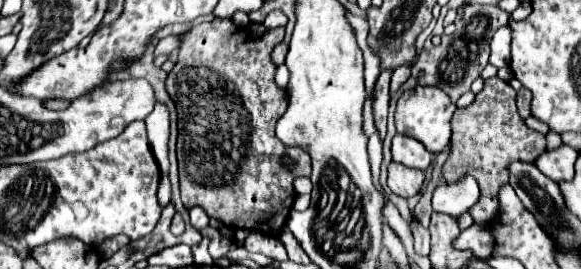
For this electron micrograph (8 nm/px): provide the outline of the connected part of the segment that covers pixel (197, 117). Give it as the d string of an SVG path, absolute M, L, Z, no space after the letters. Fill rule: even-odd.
M229 18L225 20L211 20L211 22L205 22L205 24L199 24L195 28L191 28L187 34L183 34L183 44L179 48L179 60L175 64L175 68L171 70L171 74L167 76L167 92L171 96L171 100L175 102L177 106L177 124L179 124L179 136L177 136L177 160L179 160L179 182L181 182L181 198L183 198L183 204L189 208L189 206L201 206L211 218L217 218L221 220L225 226L229 228L247 228L247 230L261 230L269 236L277 236L281 232L281 228L285 226L287 222L287 216L291 212L291 206L293 206L293 200L295 200L295 188L293 188L293 180L295 176L309 176L311 174L311 158L305 150L301 148L285 148L279 138L275 136L275 124L277 120L281 118L281 114L287 110L287 104L289 104L289 96L287 96L287 90L279 88L275 84L275 70L277 66L273 64L271 60L271 50L283 42L283 34L285 34L285 28L273 28L273 30L267 30L261 38L253 38L245 28L235 28L233 22ZM283 154L291 154L297 164L293 168L283 168L281 162L279 162L279 156Z

